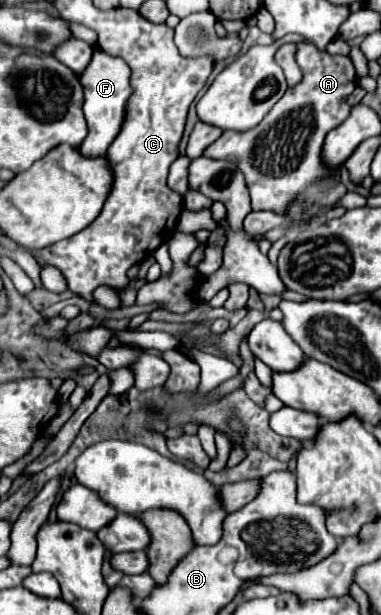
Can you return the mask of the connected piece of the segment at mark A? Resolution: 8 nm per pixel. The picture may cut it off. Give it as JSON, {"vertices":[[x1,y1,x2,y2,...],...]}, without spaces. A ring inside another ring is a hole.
{"vertices":[[297,42,295,60,303,70,301,82,283,94,263,122,241,134,223,132,203,152,207,158,229,160,237,164,245,176,251,194,251,206,279,214,305,186,327,176,327,170,319,160,323,138,351,114,345,98,357,88,357,74,349,56,333,56,329,52,319,52,311,42],[281,156,295,156,297,164,301,162,301,178,287,178,289,166,281,166]]}

